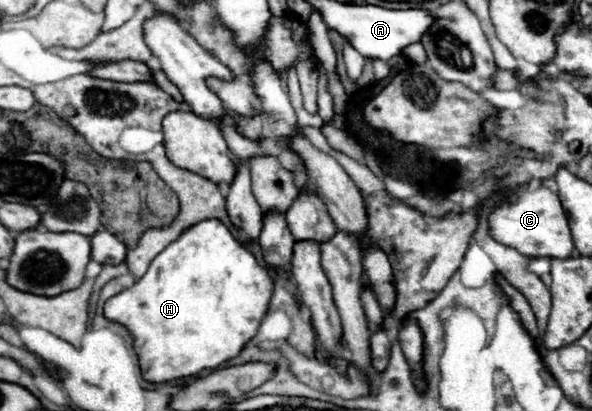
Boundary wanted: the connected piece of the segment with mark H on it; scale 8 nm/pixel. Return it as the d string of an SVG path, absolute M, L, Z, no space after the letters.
M204 220L188 228L176 242L168 244L134 286L112 296L104 304L104 318L122 324L130 332L140 358L142 378L160 384L196 376L206 368L216 370L220 364L238 356L268 312L272 286L268 270L256 262L220 220Z

